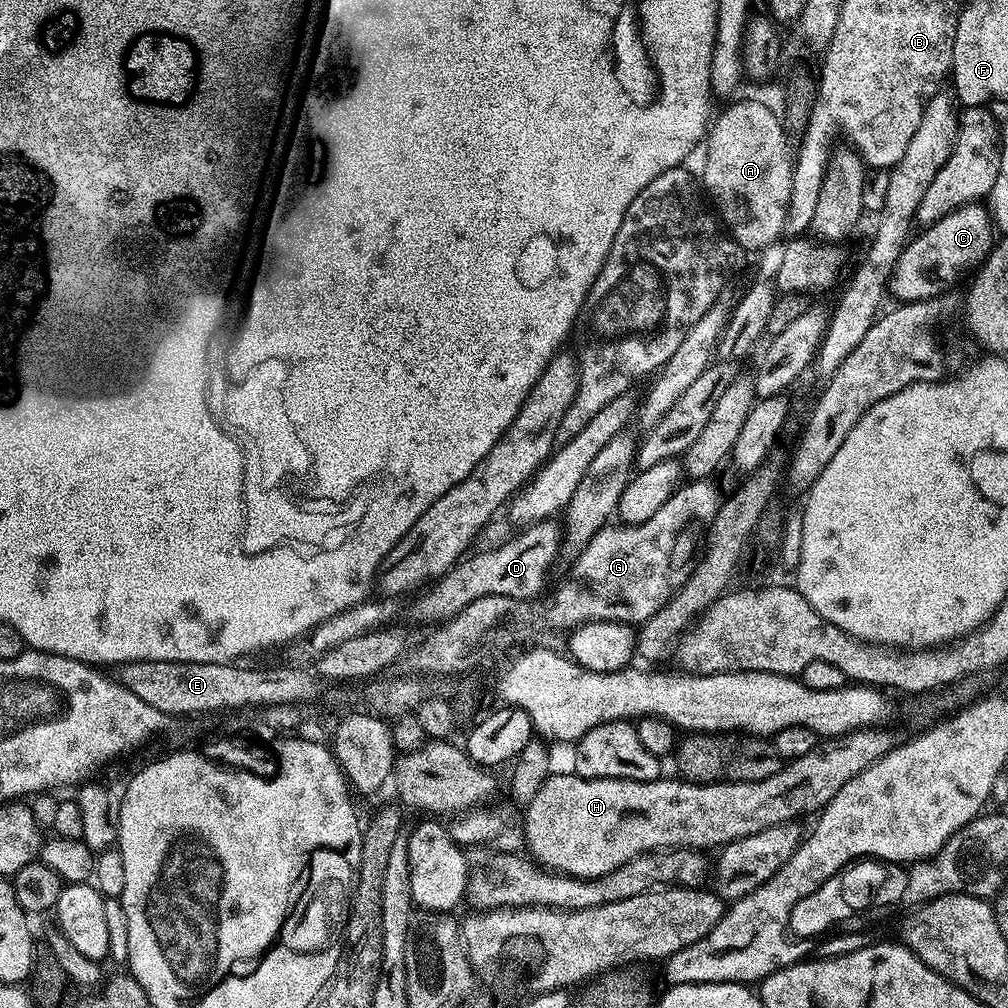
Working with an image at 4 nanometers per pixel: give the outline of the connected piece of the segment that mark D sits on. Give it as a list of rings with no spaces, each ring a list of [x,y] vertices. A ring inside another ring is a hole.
[[[549,518],[529,524],[517,532],[520,533],[513,540],[508,540],[497,548],[465,555],[446,575],[415,597],[417,600],[408,608],[409,618],[416,624],[439,626],[457,616],[478,598],[508,596],[511,600],[523,602],[536,595],[544,584],[548,566],[556,559],[561,546],[558,524],[555,519]]]

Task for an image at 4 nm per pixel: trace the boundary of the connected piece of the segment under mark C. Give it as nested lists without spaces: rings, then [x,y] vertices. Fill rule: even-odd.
[[[980,202],[954,209],[921,232],[924,232],[921,236],[913,235],[904,245],[904,252],[896,263],[896,271],[892,273],[890,292],[900,302],[940,298],[968,271],[967,276],[984,263],[994,243],[992,217],[989,209]]]

